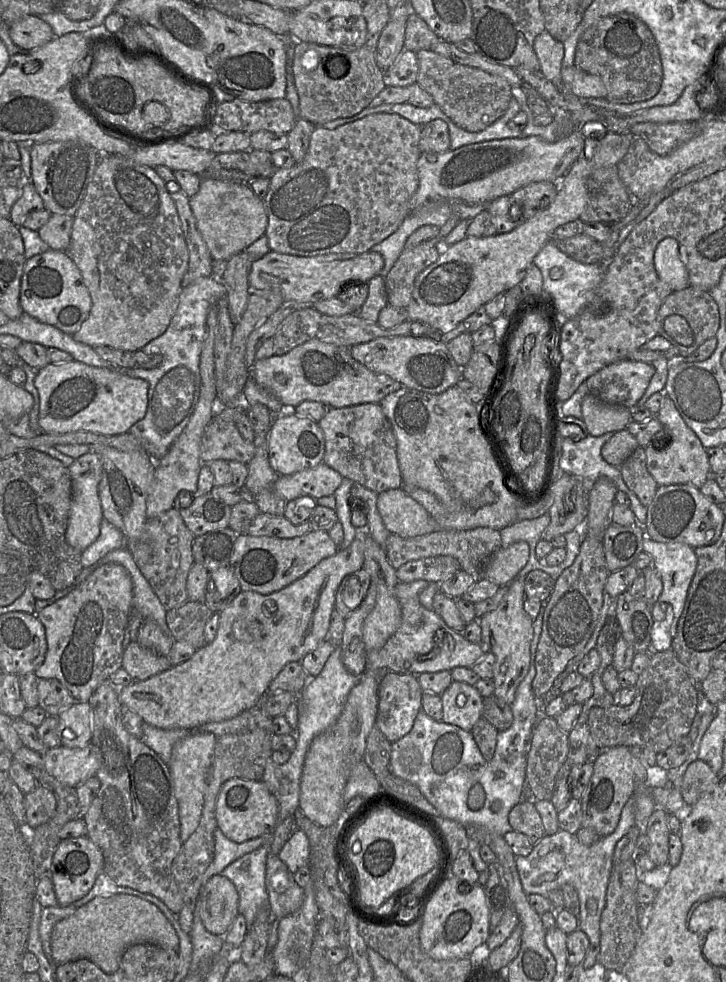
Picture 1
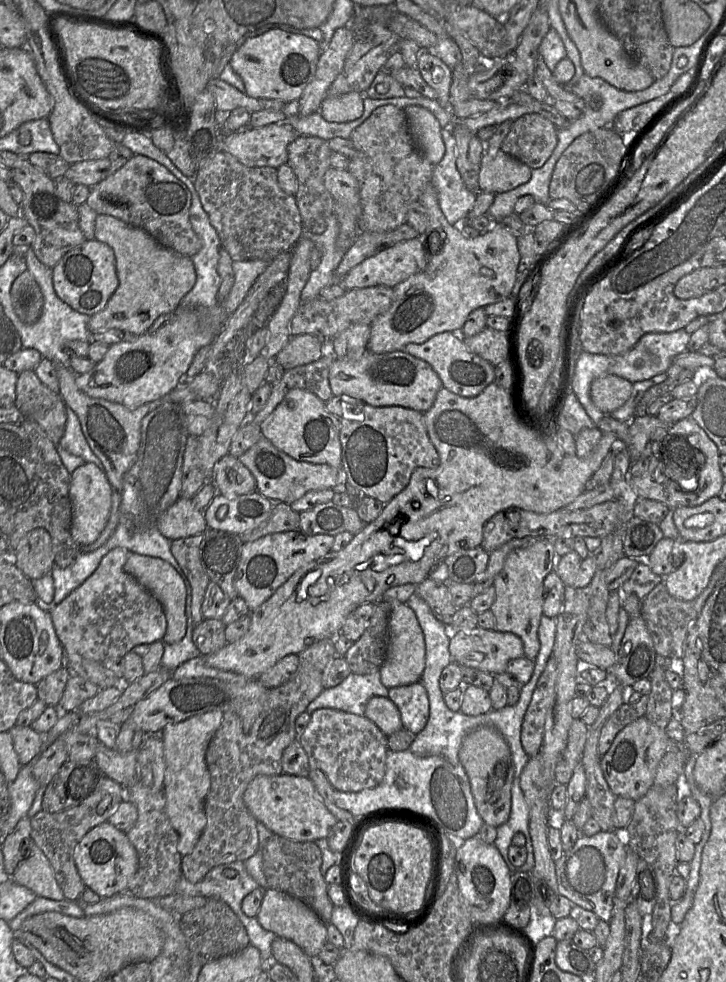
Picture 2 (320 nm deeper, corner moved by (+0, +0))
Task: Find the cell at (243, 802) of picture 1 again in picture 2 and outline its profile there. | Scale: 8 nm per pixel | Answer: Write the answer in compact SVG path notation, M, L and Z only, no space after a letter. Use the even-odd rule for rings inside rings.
M283 773L277 776L259 775L249 783L243 801L254 818L273 834L297 842L328 838L332 827L339 821L327 809L308 777Z

